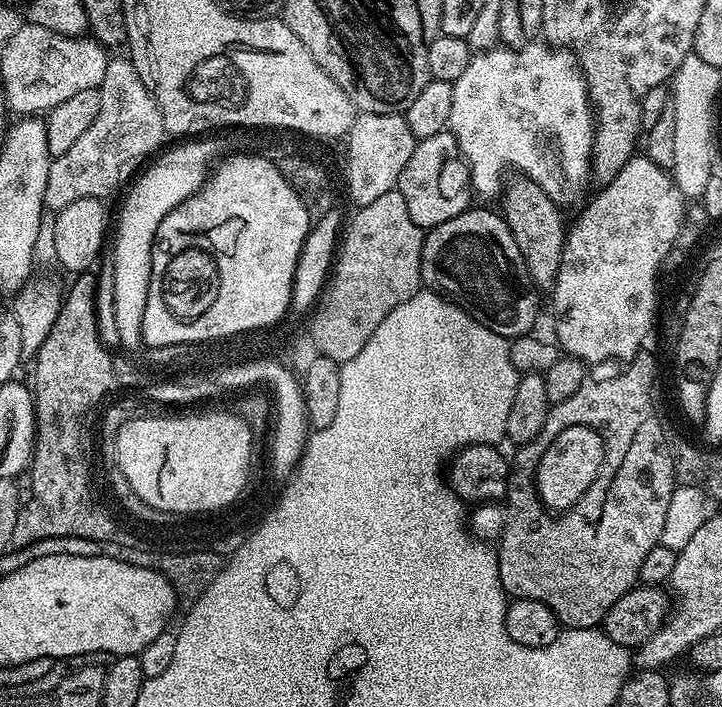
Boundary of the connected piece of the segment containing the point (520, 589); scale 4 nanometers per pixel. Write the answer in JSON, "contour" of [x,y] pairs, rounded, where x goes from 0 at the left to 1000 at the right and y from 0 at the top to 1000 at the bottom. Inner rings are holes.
{"contour":[[[892,504],[892,509],[881,509],[878,518],[870,515],[861,529],[839,529],[838,532],[810,530],[809,539],[795,557],[789,559],[784,567],[763,573],[756,586],[756,597],[751,603],[748,612],[734,625],[719,629],[713,635],[715,641],[706,645],[706,661],[704,663],[704,699],[701,703],[701,728],[698,731],[698,754],[693,757],[690,765],[690,812],[698,830],[699,839],[705,844],[722,849],[734,846],[740,851],[751,851],[767,863],[767,868],[776,877],[781,888],[824,888],[835,884],[837,870],[867,840],[874,832],[882,830],[889,806],[889,795],[895,791],[895,784],[906,778],[909,769],[921,762],[920,745],[922,744],[922,721],[928,721],[928,704],[936,689],[931,686],[931,679],[925,679],[925,645],[920,641],[920,628],[914,628],[914,604],[909,595],[909,588],[903,588],[903,571],[900,570],[900,539],[903,537],[903,509]],[[796,600],[820,601],[831,611],[837,622],[837,656],[832,659],[831,669],[821,679],[821,685],[812,693],[810,699],[787,723],[777,723],[774,727],[766,727],[755,717],[752,709],[742,694],[742,661],[752,645],[752,639],[762,631],[765,621],[784,608],[785,604]]]}

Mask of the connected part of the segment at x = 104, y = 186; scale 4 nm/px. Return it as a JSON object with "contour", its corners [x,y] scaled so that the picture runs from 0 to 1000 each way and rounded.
{"contour":[[[170,83],[150,86],[147,105],[136,126],[136,167],[130,167],[119,190],[114,190],[114,195],[108,195],[91,218],[76,222],[68,231],[62,296],[82,297],[97,291],[97,286],[108,286],[108,280],[150,280],[154,272],[163,270],[166,264],[170,267],[206,222],[223,214],[222,202],[230,198],[230,188],[222,151],[216,149],[205,120],[197,116],[181,83]]]}

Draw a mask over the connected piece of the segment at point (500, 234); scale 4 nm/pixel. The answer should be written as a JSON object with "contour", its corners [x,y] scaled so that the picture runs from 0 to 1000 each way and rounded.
{"contour":[[[650,291],[644,300],[634,303],[629,308],[623,308],[618,314],[612,314],[605,322],[591,324],[587,335],[587,347],[584,348],[584,382],[582,383],[586,406],[600,413],[607,413],[615,420],[615,423],[626,426],[627,430],[633,430],[633,433],[652,444],[663,458],[673,461],[679,467],[684,467],[684,472],[690,472],[699,478],[730,475],[740,465],[737,463],[742,458],[742,440],[748,436],[748,424],[742,420],[742,417],[745,417],[745,409],[742,403],[737,400],[734,388],[726,375],[723,359],[717,354],[717,342],[712,342],[712,331],[706,331],[704,317],[698,313],[697,304],[687,301],[686,306],[686,303],[676,294],[659,293],[661,291]]]}

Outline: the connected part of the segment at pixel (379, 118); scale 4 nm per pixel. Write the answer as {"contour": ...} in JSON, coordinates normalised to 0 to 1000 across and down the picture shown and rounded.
{"contour":[[[517,158],[494,163],[479,194],[481,231],[476,235],[479,277],[482,274],[489,283],[489,290],[519,286],[528,274],[544,270],[553,262],[557,240],[562,240],[562,229],[568,229],[568,218],[573,218],[578,202],[558,163]]]}

